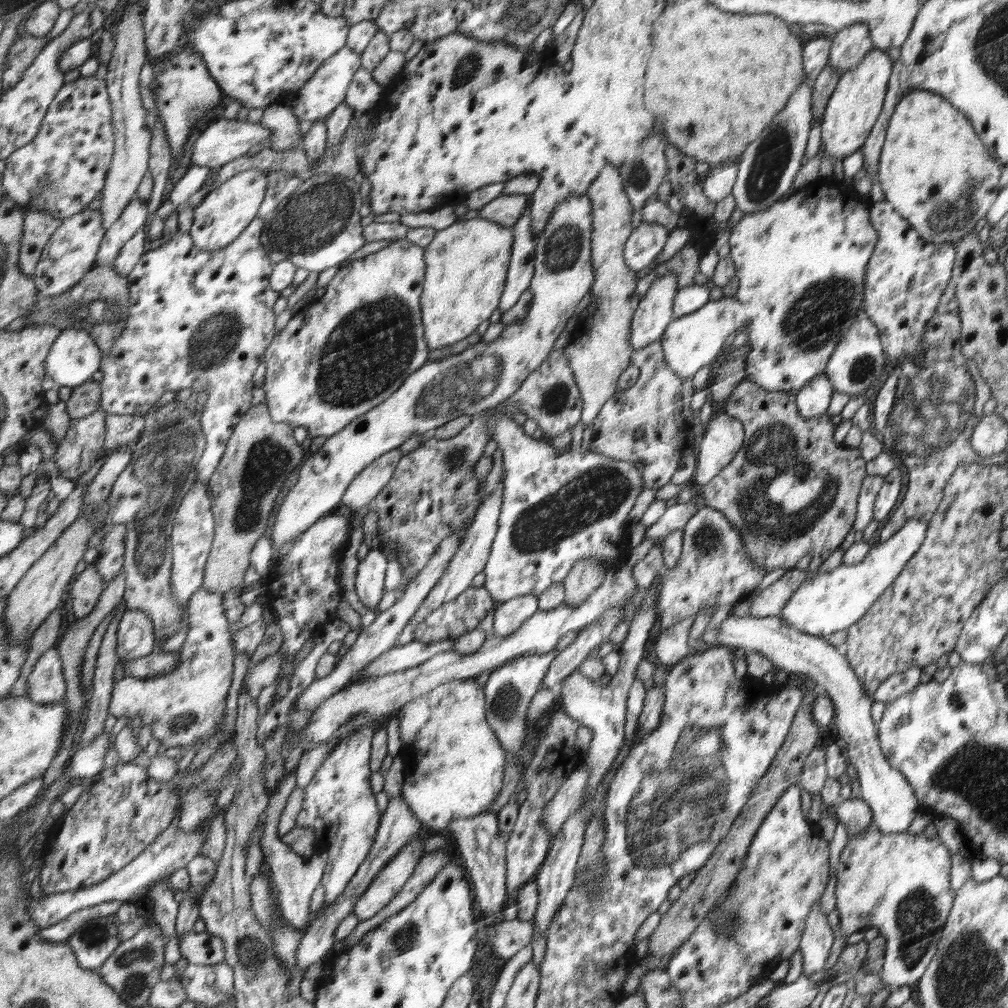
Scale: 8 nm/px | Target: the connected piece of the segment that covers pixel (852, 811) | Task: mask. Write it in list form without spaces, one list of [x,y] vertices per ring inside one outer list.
[[[844,799],[829,806],[829,811],[833,811],[839,822],[845,824],[850,839],[867,831],[872,824],[871,809],[862,799]]]

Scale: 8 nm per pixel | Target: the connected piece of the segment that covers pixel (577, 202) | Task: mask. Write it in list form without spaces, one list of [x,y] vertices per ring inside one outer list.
[[[587,194],[569,196],[562,204],[555,207],[547,227],[538,237],[538,241],[535,241],[535,269],[529,284],[532,300],[524,319],[520,319],[518,323],[506,325],[500,337],[495,341],[490,343],[481,341],[464,352],[456,352],[454,356],[445,358],[444,361],[432,362],[429,360],[428,364],[423,364],[424,368],[419,368],[420,372],[415,372],[416,376],[408,376],[408,384],[404,384],[404,388],[400,388],[400,392],[396,392],[396,396],[391,396],[386,402],[372,408],[372,412],[368,412],[368,416],[359,416],[338,434],[327,437],[324,445],[304,461],[295,487],[292,487],[285,496],[280,509],[276,512],[276,520],[273,520],[272,532],[268,536],[273,544],[273,552],[288,540],[292,540],[308,530],[334,506],[338,506],[340,500],[343,500],[347,488],[351,482],[354,482],[360,471],[374,463],[379,456],[398,449],[412,435],[423,434],[454,420],[460,412],[464,415],[476,416],[486,409],[500,406],[515,394],[526,382],[531,372],[535,371],[540,363],[550,355],[554,342],[562,330],[568,328],[568,320],[572,320],[572,316],[576,316],[576,308],[580,308],[580,304],[584,304],[584,300],[588,300],[588,293],[595,282],[590,258],[592,250],[591,214],[591,199]]]

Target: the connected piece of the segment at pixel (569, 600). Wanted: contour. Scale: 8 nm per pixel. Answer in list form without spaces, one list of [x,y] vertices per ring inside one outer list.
[[[580,559],[572,568],[568,578],[564,580],[564,584],[561,584],[565,590],[563,603],[572,608],[582,606],[584,600],[601,586],[607,571],[608,568],[600,561]]]

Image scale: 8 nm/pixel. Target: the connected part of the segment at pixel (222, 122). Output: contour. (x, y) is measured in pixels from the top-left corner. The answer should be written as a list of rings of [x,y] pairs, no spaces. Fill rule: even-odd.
[[[220,119],[210,124],[197,140],[192,164],[210,166],[213,170],[246,155],[258,144],[268,145],[270,130],[248,120]]]

